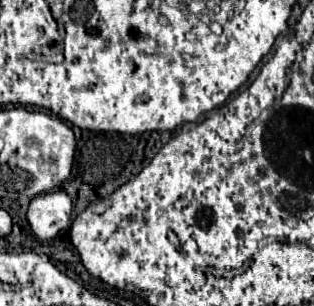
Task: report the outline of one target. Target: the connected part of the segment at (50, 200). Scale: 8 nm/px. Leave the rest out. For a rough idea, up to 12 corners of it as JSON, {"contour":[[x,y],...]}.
{"contour":[[65,191],[37,195],[27,209],[35,233],[53,235],[71,221]]}

